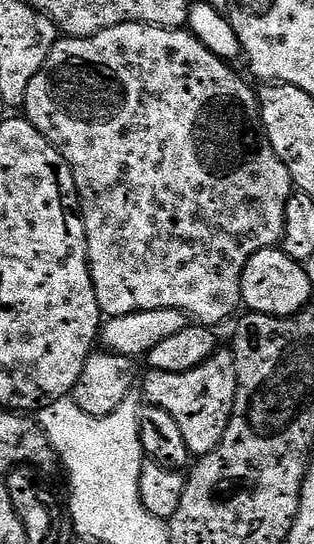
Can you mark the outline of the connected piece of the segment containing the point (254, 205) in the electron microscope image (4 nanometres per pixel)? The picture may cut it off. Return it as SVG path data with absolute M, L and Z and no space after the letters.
M128 22L108 27L91 37L59 40L46 66L28 83L24 116L58 150L69 165L70 174L74 176L74 187L80 198L86 227L90 282L94 284L98 308L107 318L134 312L174 309L187 318L195 317L193 320L199 326L217 327L221 321L228 320L230 316L233 318L239 312L242 305L242 272L250 256L281 242L282 228L286 222L286 201L292 192L290 172L285 163L271 151L256 125L254 130L246 114L246 105L238 94L238 85L233 81L234 73L226 65L229 64L223 58L208 51L193 32L185 28L164 29L161 25Z

